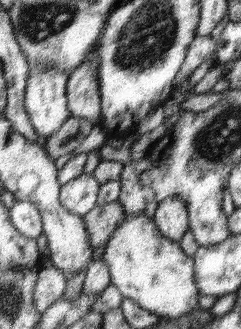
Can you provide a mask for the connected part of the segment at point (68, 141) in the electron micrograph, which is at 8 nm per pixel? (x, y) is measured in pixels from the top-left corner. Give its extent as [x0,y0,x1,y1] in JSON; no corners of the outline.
[46,116,95,160]

